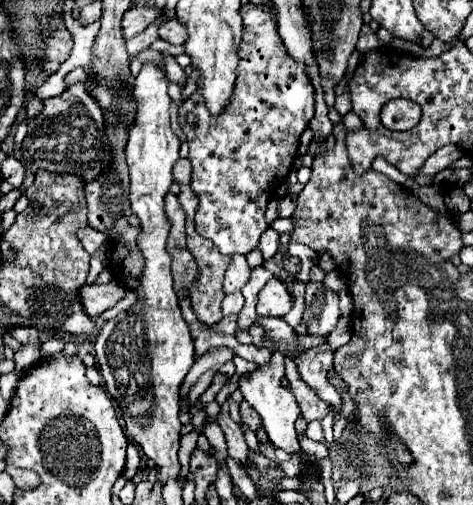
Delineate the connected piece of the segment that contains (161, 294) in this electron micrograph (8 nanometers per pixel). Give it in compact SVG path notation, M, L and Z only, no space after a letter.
M144 64L138 78L134 80L134 98L138 100L138 112L136 112L136 124L130 130L128 144L126 144L126 162L130 170L130 208L132 214L138 216L142 232L138 234L138 248L144 258L144 270L140 276L140 288L136 288L138 300L128 310L122 312L118 318L108 320L102 330L96 336L94 348L96 348L96 360L98 368L104 378L106 392L112 400L116 400L122 418L126 422L126 436L128 442L136 444L150 460L156 464L156 478L160 484L166 484L168 478L180 480L184 486L184 478L180 478L180 462L178 462L178 448L180 448L180 386L188 374L188 370L194 364L194 340L190 334L190 328L186 320L180 314L178 296L174 292L174 280L170 272L170 254L166 250L166 240L170 232L170 220L164 212L164 196L168 194L172 178L172 166L176 164L180 140L170 128L170 96L168 96L168 78L166 72L160 70L156 64Z

